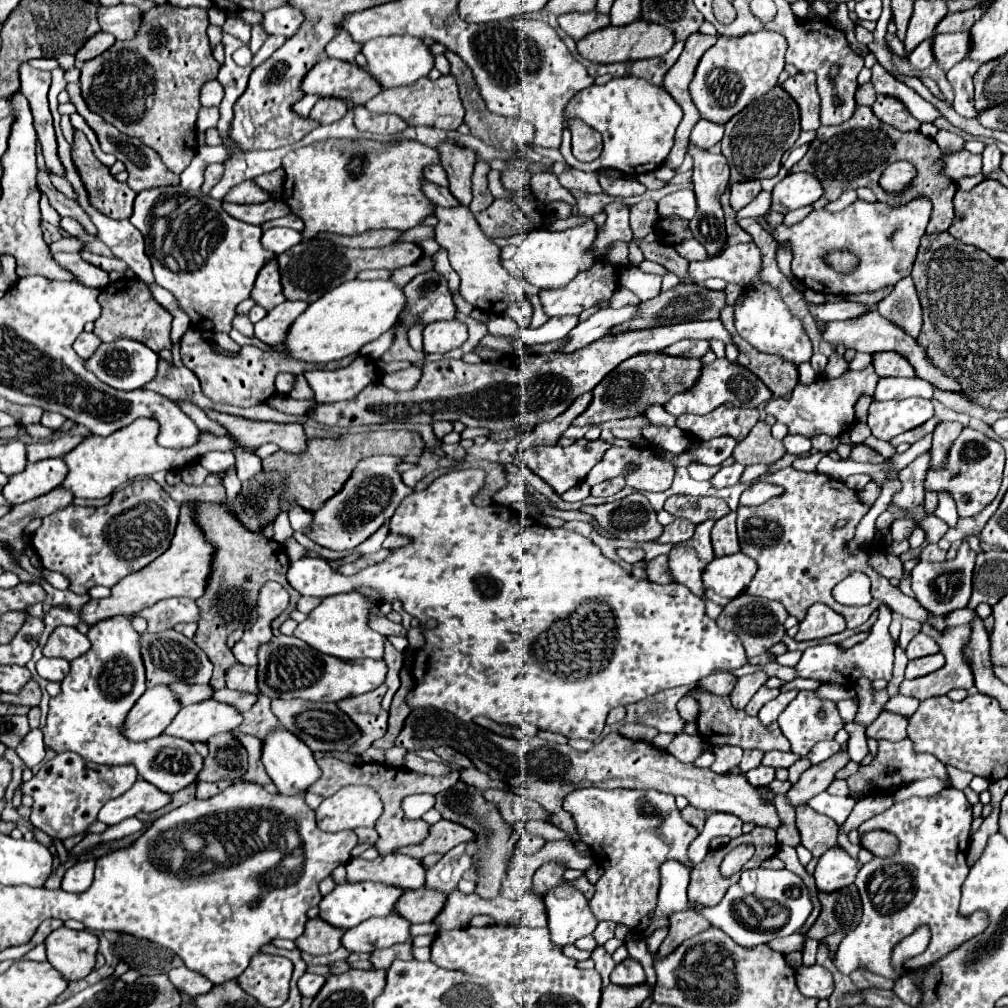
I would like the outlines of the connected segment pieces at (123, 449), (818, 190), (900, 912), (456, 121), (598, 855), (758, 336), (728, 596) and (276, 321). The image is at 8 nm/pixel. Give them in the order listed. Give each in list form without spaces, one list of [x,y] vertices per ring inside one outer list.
[[[136,419],[132,425],[114,431],[108,437],[90,435],[76,449],[64,455],[68,465],[68,477],[64,479],[64,487],[74,493],[74,497],[82,499],[102,499],[112,495],[120,485],[132,481],[136,477],[150,477],[158,471],[182,469],[196,463],[208,451],[228,451],[232,449],[232,441],[228,437],[212,435],[210,431],[200,431],[198,443],[184,449],[166,449],[156,441],[156,433],[160,433],[160,425],[152,419]]]
[[[790,173],[772,191],[772,209],[788,213],[806,205],[812,205],[822,197],[824,189],[810,173]]]
[[[948,787],[934,797],[910,797],[906,801],[898,801],[884,813],[874,815],[860,825],[860,833],[872,829],[894,833],[898,839],[898,851],[892,857],[874,857],[870,863],[862,865],[860,875],[856,875],[864,915],[862,923],[850,931],[838,947],[834,965],[840,973],[850,975],[856,969],[868,969],[892,979],[894,969],[890,965],[890,957],[894,945],[920,925],[930,925],[932,941],[922,955],[904,963],[904,969],[910,971],[924,967],[924,963],[940,961],[940,957],[946,957],[964,941],[984,933],[989,924],[985,911],[979,910],[967,917],[958,915],[960,885],[968,877],[966,853],[970,825],[972,805],[966,801],[964,793],[954,787]]]
[[[440,75],[436,81],[422,77],[420,81],[404,85],[400,89],[384,89],[366,103],[366,109],[372,113],[394,113],[408,125],[426,125],[444,131],[456,131],[464,121],[464,107],[458,97],[456,77],[452,75]]]
[[[586,787],[576,789],[564,797],[564,809],[572,813],[578,833],[582,841],[594,853],[596,863],[604,869],[604,875],[596,883],[596,893],[590,899],[590,907],[600,921],[622,923],[634,935],[650,935],[660,927],[666,927],[668,917],[656,917],[656,901],[660,889],[660,865],[664,861],[678,861],[692,869],[692,861],[688,859],[688,845],[694,841],[698,831],[688,825],[676,807],[675,797],[650,789],[598,789]]]
[[[760,277],[752,281],[748,289],[744,289],[742,301],[734,305],[734,325],[740,337],[746,339],[752,347],[756,347],[762,353],[784,357],[786,361],[792,361],[796,365],[810,361],[812,357],[812,343],[802,327],[802,321],[790,313],[790,309],[780,297],[780,291],[764,283]]]
[[[744,553],[716,557],[704,569],[702,575],[706,587],[706,599],[722,607],[728,605],[734,597],[746,591],[756,569],[758,569],[756,561]]]
[[[304,301],[280,303],[272,311],[268,311],[268,315],[262,321],[258,321],[254,325],[254,337],[260,339],[262,343],[268,343],[268,345],[284,343],[292,321],[296,321],[296,317],[300,313],[304,313],[306,307],[308,307],[308,303],[304,303]]]

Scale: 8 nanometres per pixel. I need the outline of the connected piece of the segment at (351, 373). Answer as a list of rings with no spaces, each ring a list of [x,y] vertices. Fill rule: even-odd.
[[[368,357],[354,359],[344,369],[312,369],[304,373],[318,403],[334,403],[356,397],[366,385],[376,381],[376,363]]]

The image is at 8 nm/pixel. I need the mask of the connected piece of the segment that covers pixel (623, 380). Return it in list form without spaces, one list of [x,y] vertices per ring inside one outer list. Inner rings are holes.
[[[642,353],[636,357],[630,357],[628,361],[620,363],[604,381],[596,385],[594,399],[590,407],[576,417],[576,423],[572,425],[600,425],[610,419],[622,419],[622,417],[634,417],[646,411],[652,403],[666,403],[672,395],[690,389],[698,375],[700,375],[702,363],[700,359],[686,359],[686,357],[668,357],[664,353]]]

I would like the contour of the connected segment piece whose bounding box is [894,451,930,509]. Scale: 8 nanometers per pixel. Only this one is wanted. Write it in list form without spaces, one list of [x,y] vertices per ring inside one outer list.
[[[930,451],[918,455],[902,473],[900,473],[900,481],[902,481],[902,491],[896,493],[894,497],[894,505],[902,507],[902,509],[910,509],[916,507],[918,503],[924,501],[924,477],[926,471],[930,467]]]

